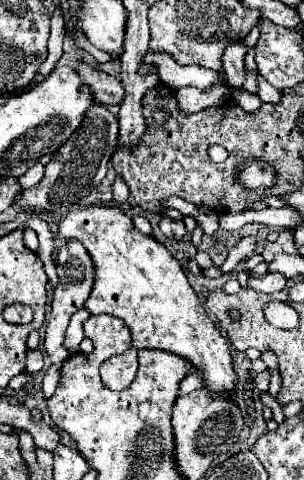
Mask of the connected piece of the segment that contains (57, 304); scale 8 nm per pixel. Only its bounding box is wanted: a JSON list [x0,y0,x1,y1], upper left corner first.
[45,241,95,365]

